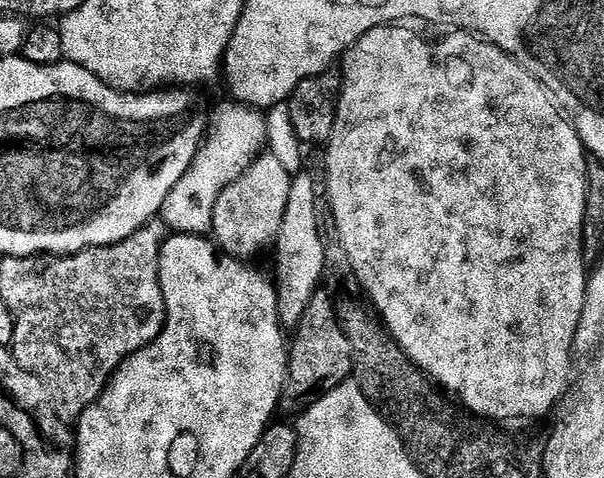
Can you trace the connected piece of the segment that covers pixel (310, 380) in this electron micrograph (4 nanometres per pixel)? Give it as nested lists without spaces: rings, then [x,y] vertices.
[[[318,290],[314,293],[291,336],[289,379],[285,381],[284,395],[301,404],[307,403],[305,405],[326,395],[335,386],[346,383],[355,372],[353,347],[341,325],[342,317],[337,310],[337,300],[334,293],[330,292]]]

